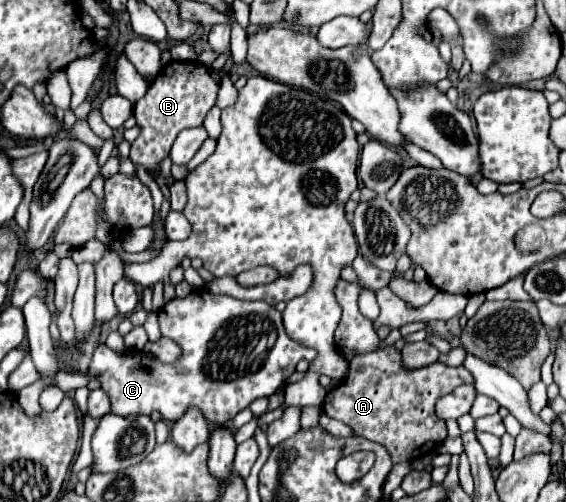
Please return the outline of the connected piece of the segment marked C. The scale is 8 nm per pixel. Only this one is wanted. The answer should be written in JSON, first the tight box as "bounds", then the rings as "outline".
{"bounds":[88,289,300,425],"outline":[[[194,289],[188,297],[176,297],[166,303],[158,313],[158,323],[162,335],[174,339],[182,347],[182,357],[172,365],[160,363],[142,351],[126,351],[118,355],[104,343],[94,351],[88,373],[98,377],[102,389],[112,401],[112,413],[116,415],[152,415],[152,411],[158,411],[162,419],[174,423],[190,405],[196,405],[212,425],[224,425],[254,399],[276,393],[276,389],[296,371],[296,353],[300,353],[300,347],[296,351],[296,341],[292,343],[286,335],[280,311],[264,301],[240,301],[230,295],[214,295],[208,289]]]}

